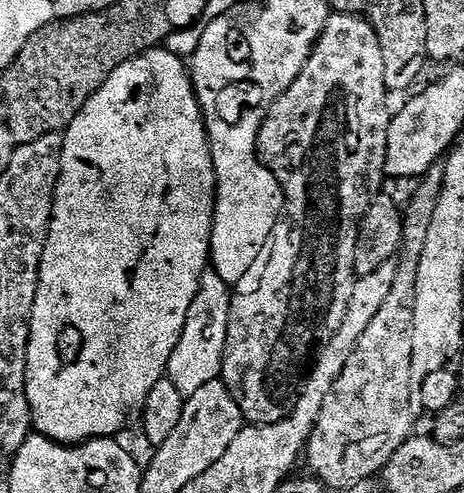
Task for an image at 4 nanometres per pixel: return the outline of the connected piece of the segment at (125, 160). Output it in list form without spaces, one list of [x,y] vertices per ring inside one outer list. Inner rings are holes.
[[[154,48],[146,52],[146,54],[139,55],[138,58],[132,58],[127,64],[119,64],[119,68],[115,68],[115,72],[111,72],[111,76],[105,81],[103,88],[99,88],[99,92],[95,92],[95,96],[91,96],[91,100],[87,100],[87,104],[79,112],[79,116],[75,116],[75,120],[71,120],[71,124],[63,132],[63,137],[65,143],[63,144],[63,156],[61,157],[61,175],[57,181],[57,195],[53,198],[53,219],[49,225],[47,244],[43,248],[43,260],[39,268],[39,284],[35,292],[35,308],[29,321],[29,347],[25,357],[27,360],[25,395],[29,401],[29,416],[32,429],[36,433],[43,435],[43,437],[50,438],[52,442],[75,446],[83,442],[89,442],[92,438],[113,438],[117,436],[117,433],[128,424],[129,417],[133,413],[134,417],[144,407],[147,396],[151,396],[151,388],[155,388],[155,384],[159,384],[159,380],[166,377],[171,352],[175,352],[175,348],[183,336],[183,328],[187,324],[187,312],[191,312],[191,300],[195,300],[195,292],[199,292],[199,280],[203,276],[203,272],[210,269],[211,266],[209,241],[213,235],[213,213],[217,203],[217,177],[215,176],[215,164],[209,147],[209,137],[205,131],[205,121],[201,115],[201,105],[197,99],[197,93],[193,90],[193,80],[189,76],[186,59],[175,56],[163,48]]]

